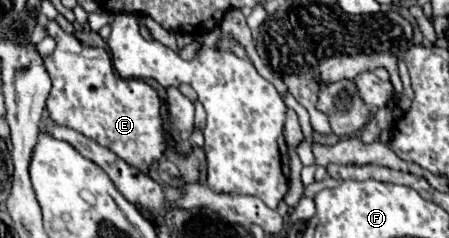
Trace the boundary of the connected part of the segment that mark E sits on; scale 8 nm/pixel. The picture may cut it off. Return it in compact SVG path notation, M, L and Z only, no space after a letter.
M48 22L46 30L56 40L56 50L44 60L52 78L52 90L46 100L50 118L110 148L138 170L148 172L148 166L166 148L158 94L140 78L122 78L114 70L106 50L82 44L76 36L66 34L58 22Z

